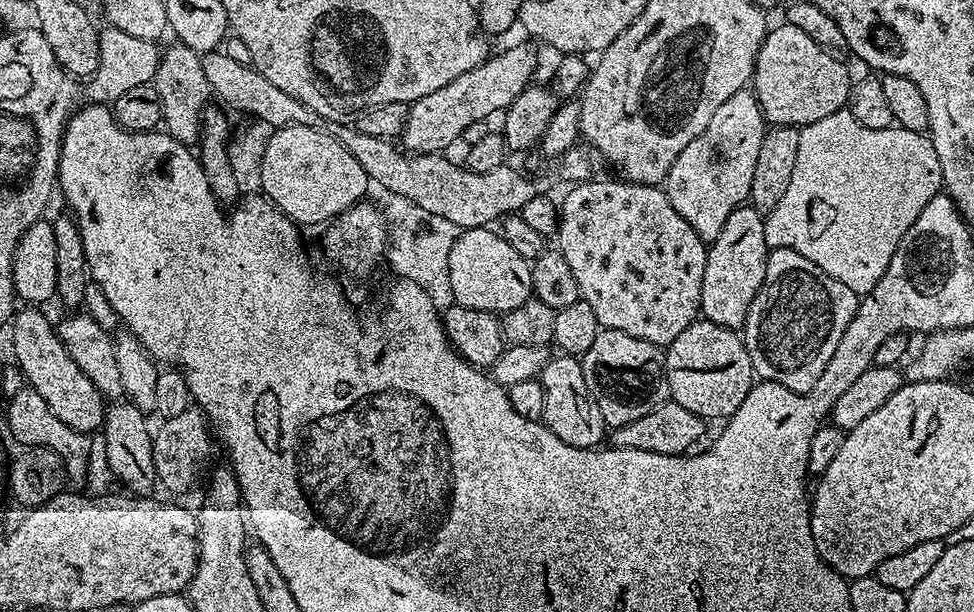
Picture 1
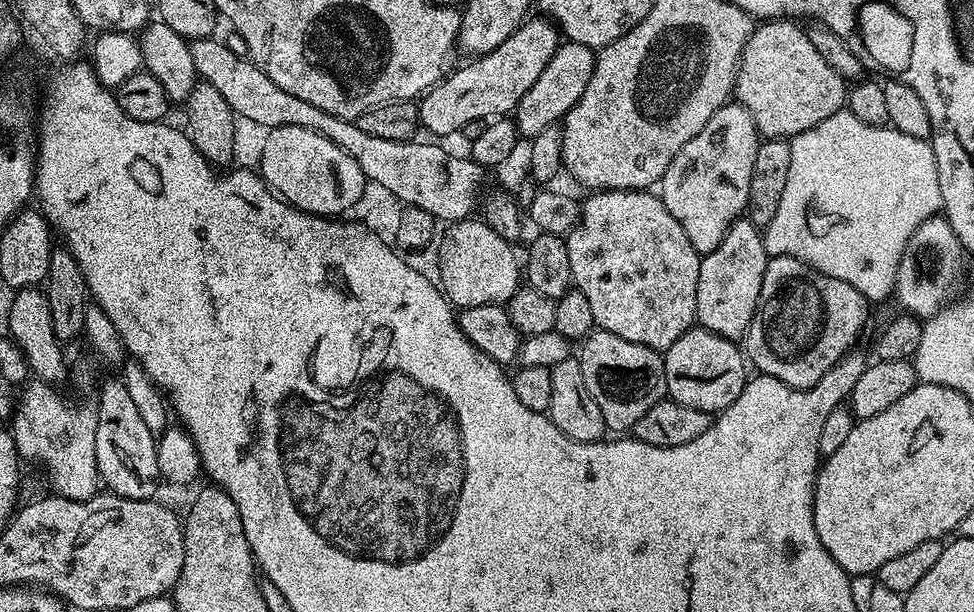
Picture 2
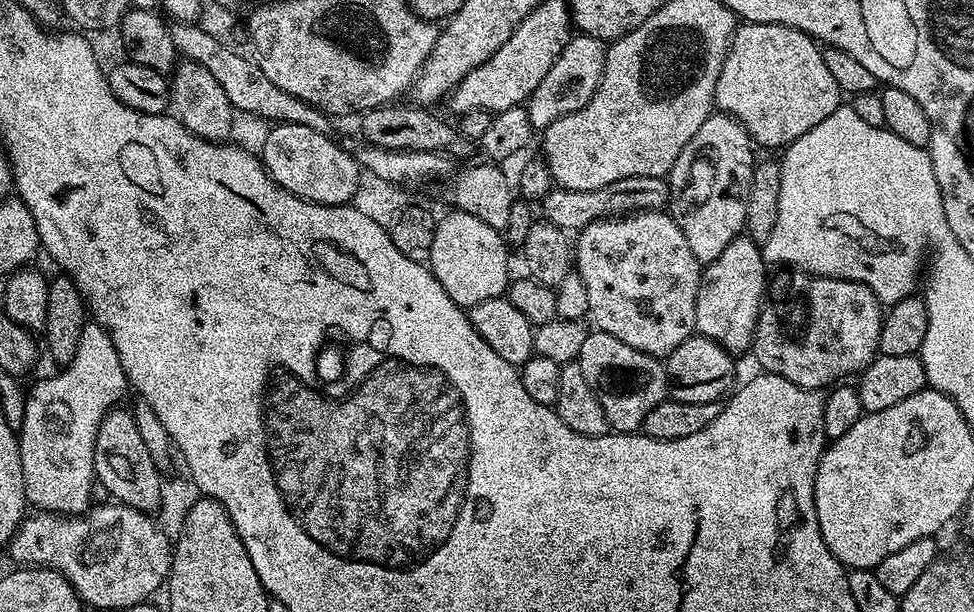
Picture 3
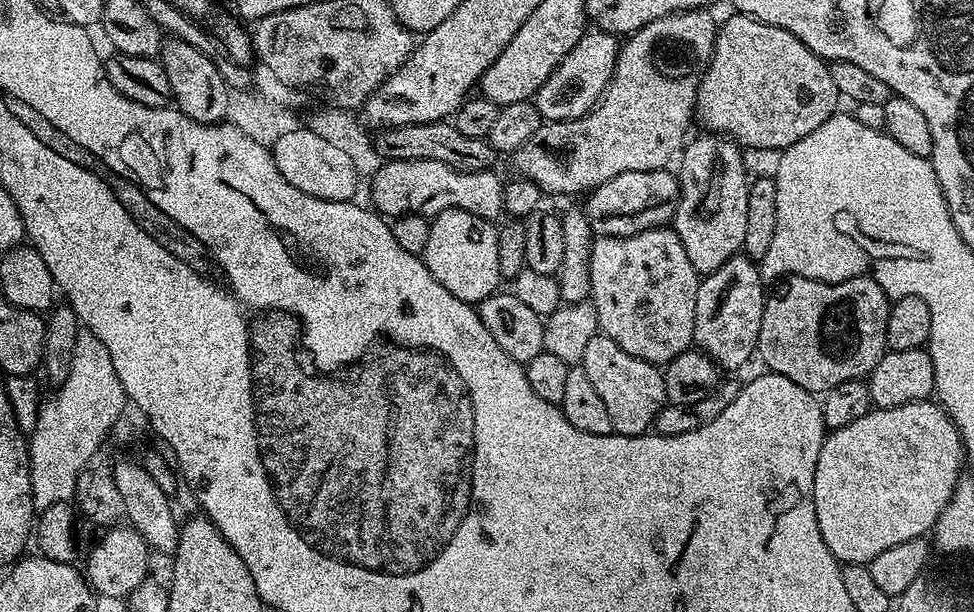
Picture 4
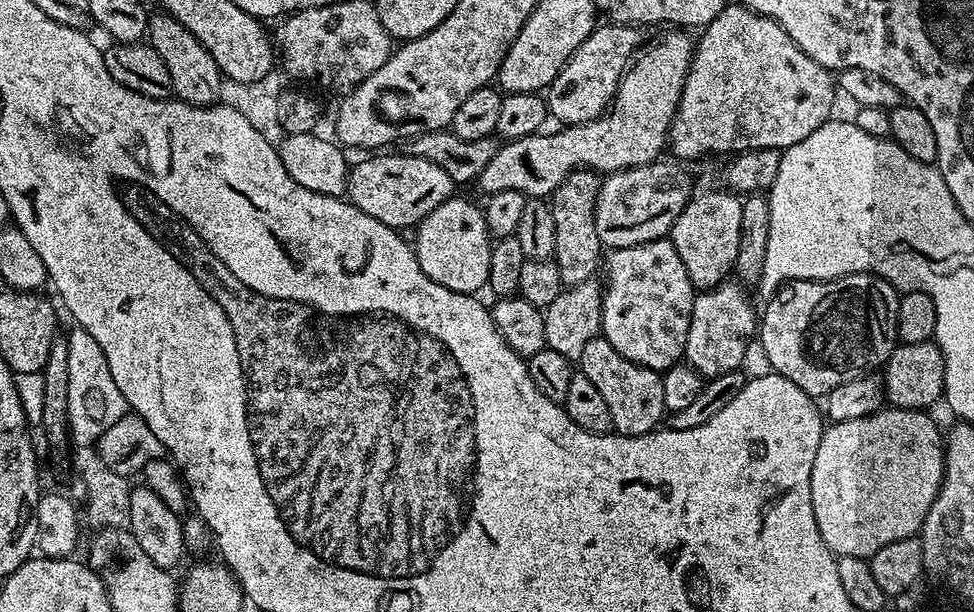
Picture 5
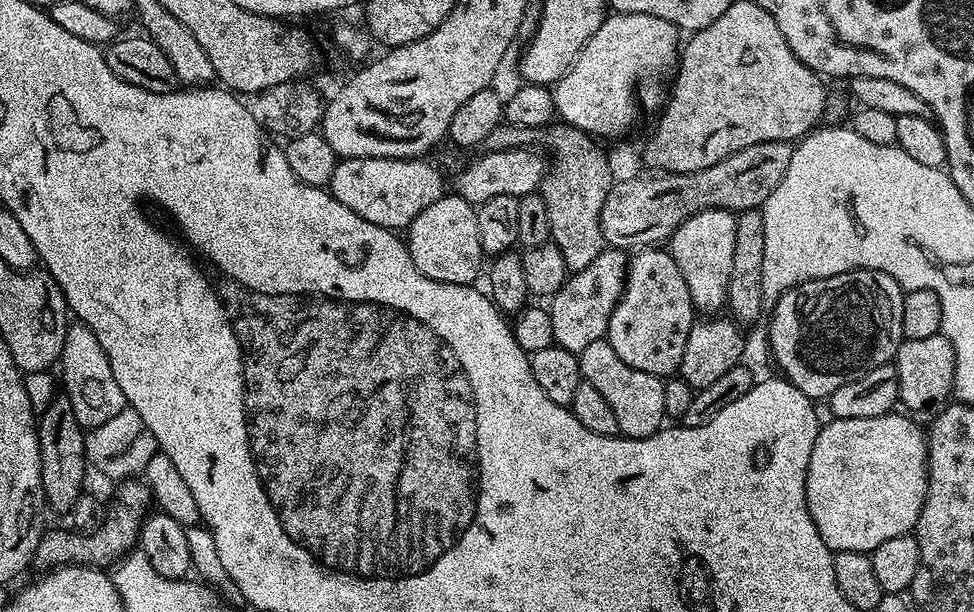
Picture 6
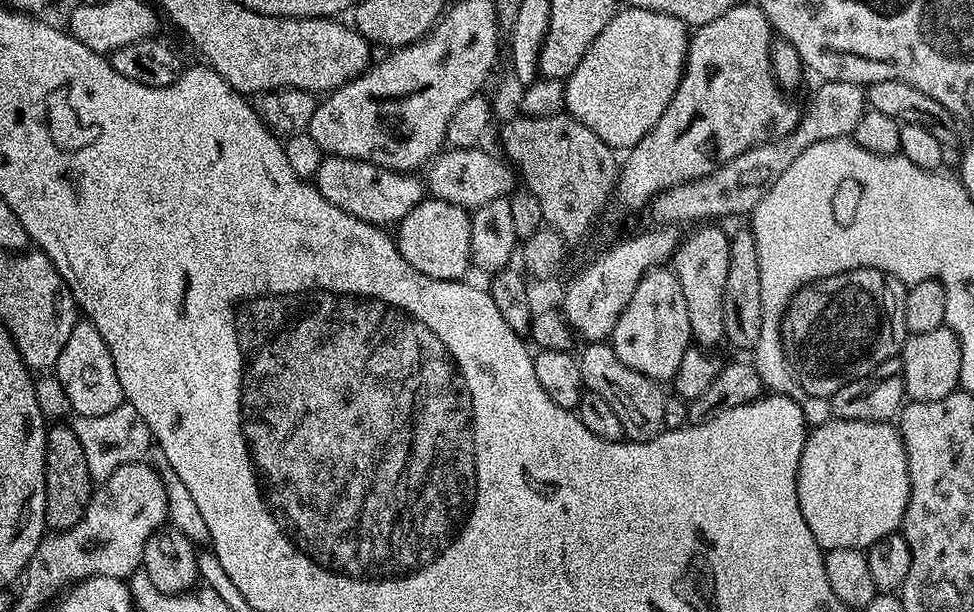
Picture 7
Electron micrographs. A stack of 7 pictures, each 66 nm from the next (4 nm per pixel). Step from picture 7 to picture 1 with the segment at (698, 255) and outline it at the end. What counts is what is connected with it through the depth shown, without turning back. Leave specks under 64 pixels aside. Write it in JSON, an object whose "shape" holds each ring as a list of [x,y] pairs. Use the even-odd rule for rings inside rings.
{"shape":[[[743,88],[738,94],[733,94],[722,102],[722,106],[714,118],[710,118],[706,130],[674,158],[674,166],[670,166],[668,176],[662,181],[664,193],[670,198],[670,204],[690,226],[706,242],[714,241],[718,234],[722,234],[722,226],[726,226],[726,218],[738,207],[741,207],[750,197],[750,186],[754,182],[754,165],[758,162],[758,150],[762,150],[762,138],[766,131],[764,112],[760,109],[760,103],[755,91]]]}

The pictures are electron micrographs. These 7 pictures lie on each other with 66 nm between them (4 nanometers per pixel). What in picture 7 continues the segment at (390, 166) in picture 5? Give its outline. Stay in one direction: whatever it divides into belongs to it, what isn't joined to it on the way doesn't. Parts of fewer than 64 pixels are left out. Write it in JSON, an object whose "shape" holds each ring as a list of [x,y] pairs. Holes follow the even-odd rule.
{"shape":[[[325,155],[316,171],[314,183],[322,198],[326,198],[326,202],[334,202],[338,210],[346,210],[346,214],[367,224],[396,226],[402,218],[406,218],[406,214],[410,214],[410,210],[414,210],[414,206],[425,199],[426,184],[418,177],[416,174],[392,172],[365,160]]]}

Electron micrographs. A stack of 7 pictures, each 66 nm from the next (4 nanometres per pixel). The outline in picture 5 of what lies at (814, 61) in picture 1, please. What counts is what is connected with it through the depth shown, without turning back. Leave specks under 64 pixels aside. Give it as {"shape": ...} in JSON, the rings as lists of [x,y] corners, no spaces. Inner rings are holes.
{"shape":[[[730,2],[721,10],[718,18],[714,18],[714,22],[704,25],[699,36],[694,44],[692,65],[686,74],[682,98],[678,102],[678,110],[674,114],[672,125],[668,131],[667,147],[670,149],[670,152],[672,148],[674,154],[672,156],[677,161],[696,160],[699,156],[710,155],[711,152],[739,154],[750,152],[752,149],[773,148],[783,150],[794,146],[798,142],[802,142],[802,138],[810,138],[810,134],[814,134],[814,130],[818,130],[818,126],[822,126],[828,120],[833,119],[834,112],[832,112],[832,107],[836,104],[836,96],[838,97],[838,84],[834,79],[833,73],[829,69],[822,67],[818,62],[814,62],[814,58],[810,58],[810,54],[803,52],[792,41],[790,34],[786,34],[786,30],[782,30],[782,26],[778,26],[776,20],[771,20],[768,16],[759,16],[758,13],[745,8],[743,3]]]}

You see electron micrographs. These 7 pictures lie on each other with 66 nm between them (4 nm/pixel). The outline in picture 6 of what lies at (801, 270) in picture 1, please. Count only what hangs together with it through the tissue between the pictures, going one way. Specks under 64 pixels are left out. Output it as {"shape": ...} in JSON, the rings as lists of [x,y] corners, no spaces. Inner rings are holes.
{"shape":[[[859,268],[856,272],[838,274],[821,280],[811,280],[797,288],[786,290],[771,305],[772,317],[768,320],[768,342],[776,364],[781,368],[783,379],[789,380],[802,394],[814,402],[832,395],[838,386],[862,378],[870,370],[883,364],[891,364],[904,339],[902,330],[902,302],[904,292],[900,284],[878,270]]]}

